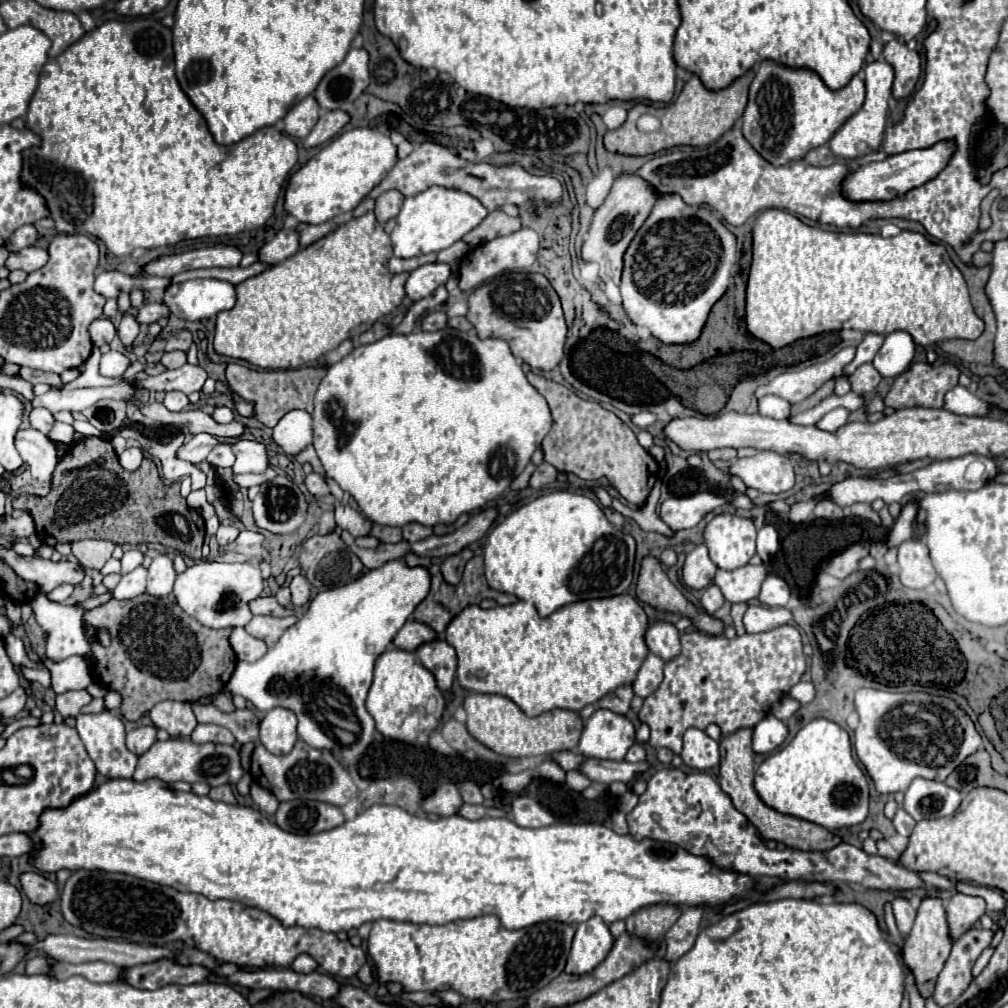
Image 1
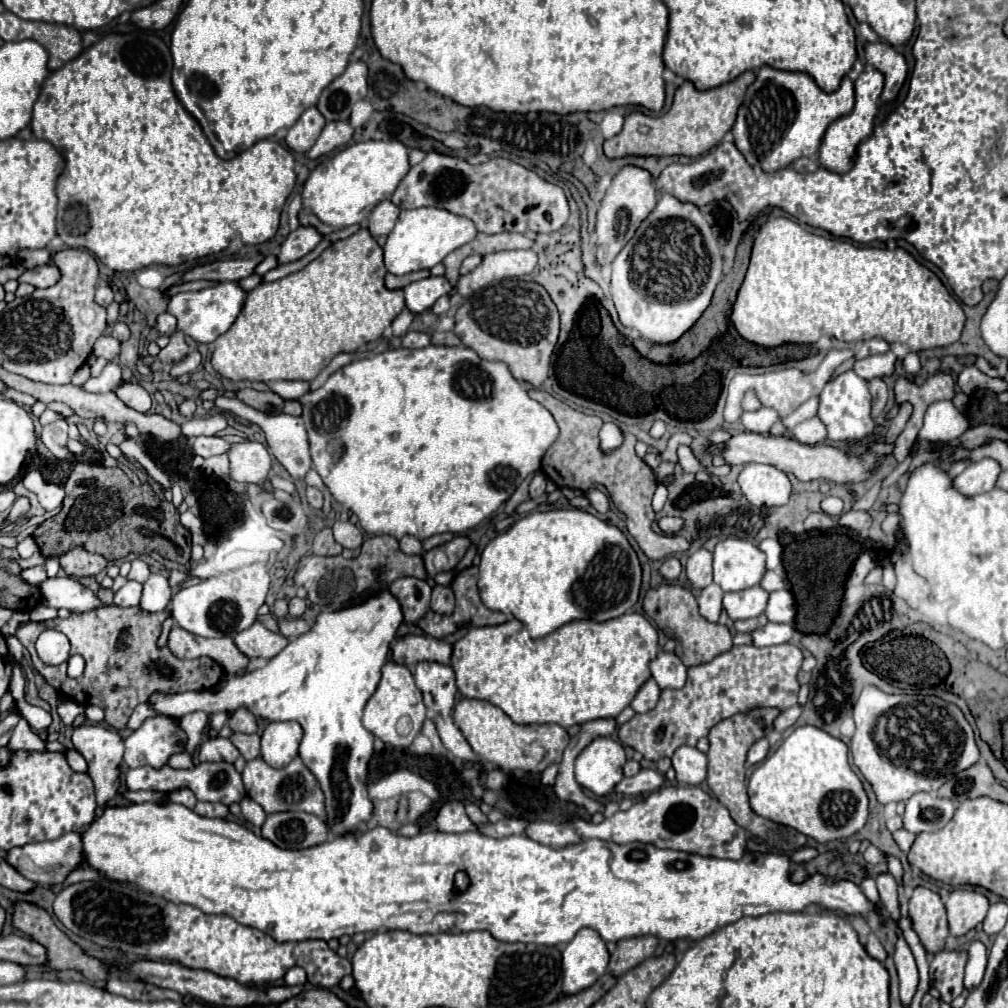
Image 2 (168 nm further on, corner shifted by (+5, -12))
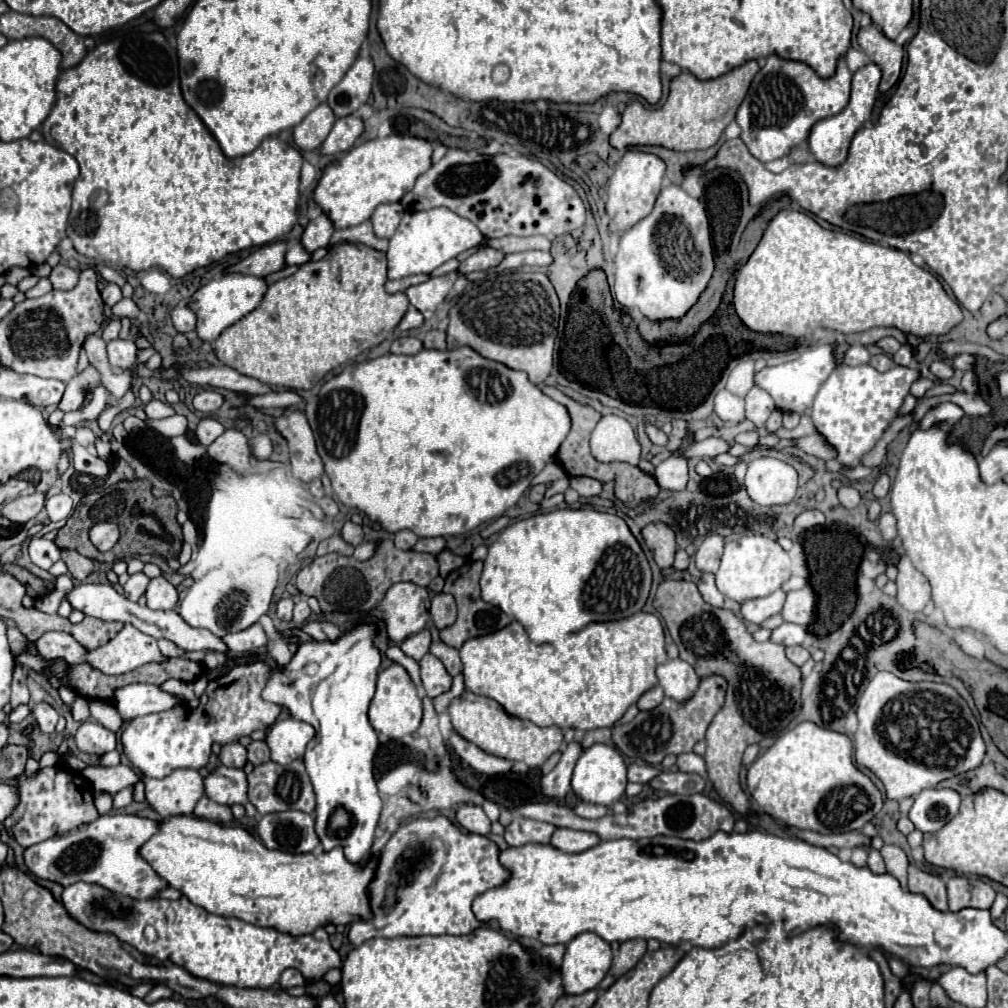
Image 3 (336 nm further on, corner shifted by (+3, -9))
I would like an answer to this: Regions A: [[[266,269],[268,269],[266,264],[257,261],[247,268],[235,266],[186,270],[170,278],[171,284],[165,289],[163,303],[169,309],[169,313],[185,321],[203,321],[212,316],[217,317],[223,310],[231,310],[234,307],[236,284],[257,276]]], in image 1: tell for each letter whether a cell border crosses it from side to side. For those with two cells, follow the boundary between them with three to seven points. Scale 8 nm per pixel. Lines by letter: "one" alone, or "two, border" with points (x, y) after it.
A: two, border (171, 283), (202, 277), (224, 279), (234, 285)

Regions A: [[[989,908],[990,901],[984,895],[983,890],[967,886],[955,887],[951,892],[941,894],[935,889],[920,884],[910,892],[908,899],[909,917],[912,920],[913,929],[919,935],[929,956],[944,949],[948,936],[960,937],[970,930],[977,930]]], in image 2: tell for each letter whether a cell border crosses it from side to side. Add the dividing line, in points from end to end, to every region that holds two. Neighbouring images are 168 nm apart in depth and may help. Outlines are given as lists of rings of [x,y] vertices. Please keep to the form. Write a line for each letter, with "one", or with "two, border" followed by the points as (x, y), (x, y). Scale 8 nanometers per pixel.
A: two, border (943, 894), (942, 900), (950, 934)

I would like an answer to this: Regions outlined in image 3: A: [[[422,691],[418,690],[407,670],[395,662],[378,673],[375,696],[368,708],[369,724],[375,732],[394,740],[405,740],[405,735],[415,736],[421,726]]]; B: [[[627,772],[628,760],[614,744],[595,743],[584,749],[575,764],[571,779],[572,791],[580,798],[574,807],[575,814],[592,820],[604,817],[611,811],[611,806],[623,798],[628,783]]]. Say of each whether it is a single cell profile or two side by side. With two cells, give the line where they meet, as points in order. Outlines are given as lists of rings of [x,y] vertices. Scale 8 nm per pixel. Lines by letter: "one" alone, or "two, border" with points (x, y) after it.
A: one
B: two, border (580, 801), (603, 804), (610, 809)

